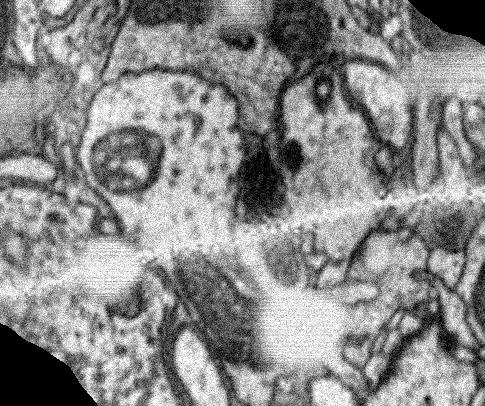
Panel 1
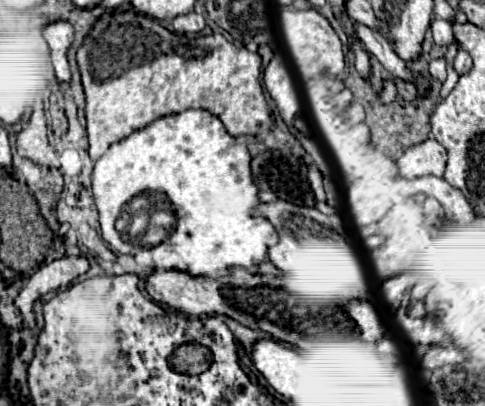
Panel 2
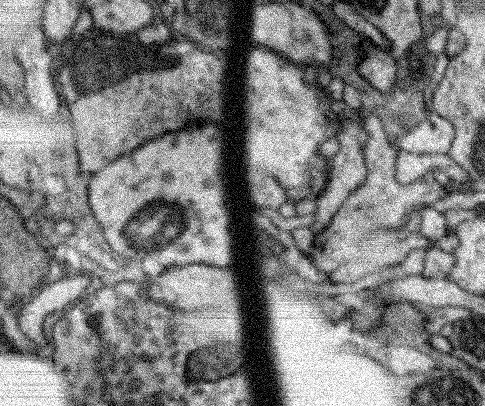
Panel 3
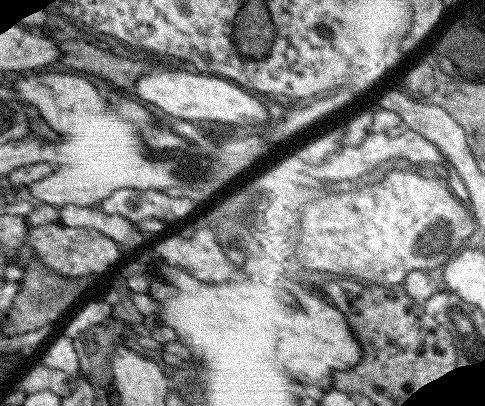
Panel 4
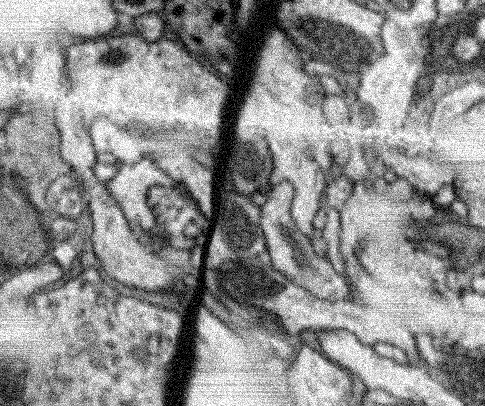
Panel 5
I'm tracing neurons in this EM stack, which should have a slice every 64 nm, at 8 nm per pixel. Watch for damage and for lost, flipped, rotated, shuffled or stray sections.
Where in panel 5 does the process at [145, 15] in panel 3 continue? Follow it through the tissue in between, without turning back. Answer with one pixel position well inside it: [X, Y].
[79, 0]

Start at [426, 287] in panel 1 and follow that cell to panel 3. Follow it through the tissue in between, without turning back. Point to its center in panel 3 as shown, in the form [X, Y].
[377, 206]

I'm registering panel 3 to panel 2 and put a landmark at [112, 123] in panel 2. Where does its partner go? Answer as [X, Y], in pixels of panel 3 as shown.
[101, 137]

